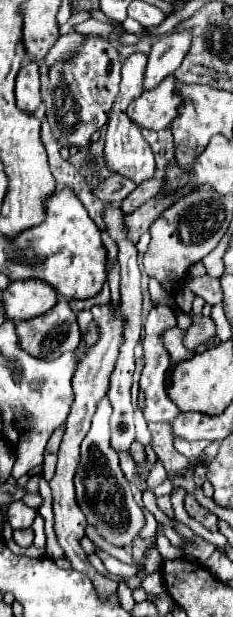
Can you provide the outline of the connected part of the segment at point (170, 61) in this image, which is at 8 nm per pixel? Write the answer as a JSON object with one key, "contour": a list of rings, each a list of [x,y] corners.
{"contour":[[[178,30],[168,36],[160,36],[160,40],[152,46],[152,52],[148,54],[148,66],[144,74],[144,88],[154,88],[160,84],[166,76],[174,74],[174,70],[182,64],[192,36],[188,30]]]}

